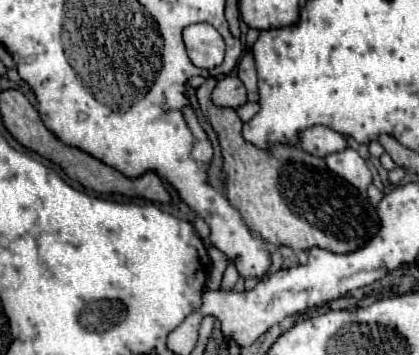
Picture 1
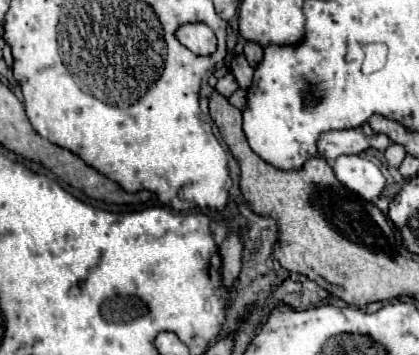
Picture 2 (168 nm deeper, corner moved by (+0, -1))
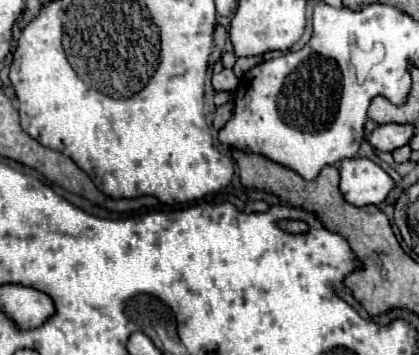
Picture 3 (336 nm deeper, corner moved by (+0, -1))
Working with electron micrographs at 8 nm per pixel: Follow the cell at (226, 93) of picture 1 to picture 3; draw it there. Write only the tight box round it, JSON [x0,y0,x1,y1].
[212,68,238,92]

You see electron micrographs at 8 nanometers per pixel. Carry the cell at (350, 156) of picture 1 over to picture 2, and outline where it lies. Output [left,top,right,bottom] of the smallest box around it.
[334,156,386,202]

